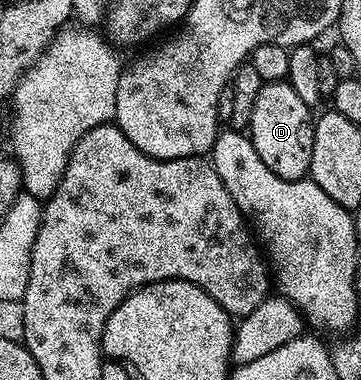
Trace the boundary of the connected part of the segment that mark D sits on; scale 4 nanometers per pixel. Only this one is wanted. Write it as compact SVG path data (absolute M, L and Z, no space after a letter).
M282 80L266 82L258 90L258 98L254 98L254 110L250 114L246 132L252 141L254 150L258 150L258 158L262 158L262 162L266 162L266 166L270 166L270 170L274 170L274 174L278 174L278 178L302 180L309 175L314 130L313 109L308 108L306 102L302 102L302 98L298 98L298 94L294 94L294 90L287 82Z

